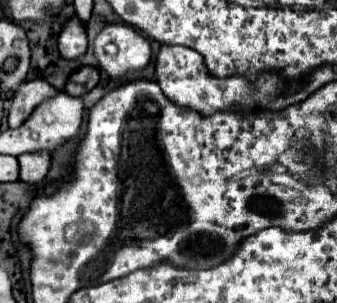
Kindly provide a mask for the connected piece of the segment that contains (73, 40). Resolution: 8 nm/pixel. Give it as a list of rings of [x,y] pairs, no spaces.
[[[71,18],[63,26],[57,44],[59,44],[59,54],[65,60],[75,60],[75,58],[83,56],[87,50],[87,34],[85,34],[83,26],[79,26],[79,22],[75,22],[75,18]]]

